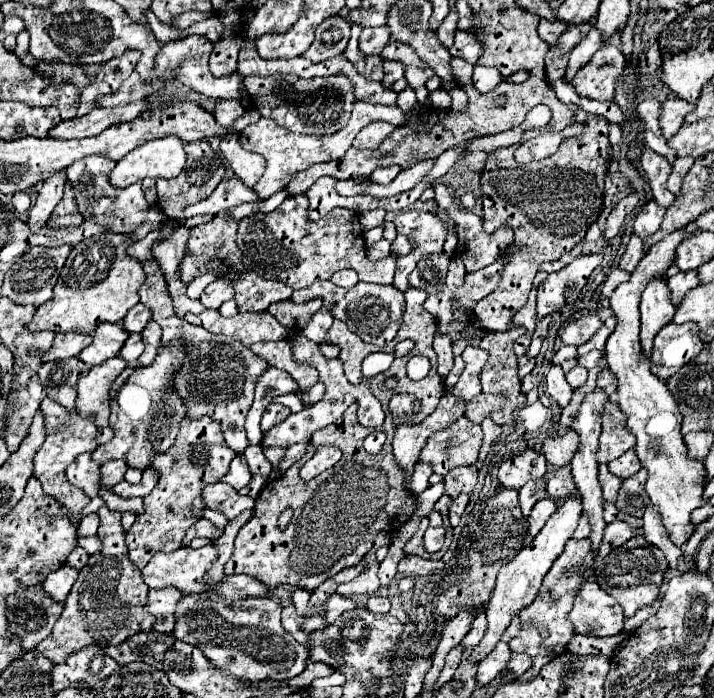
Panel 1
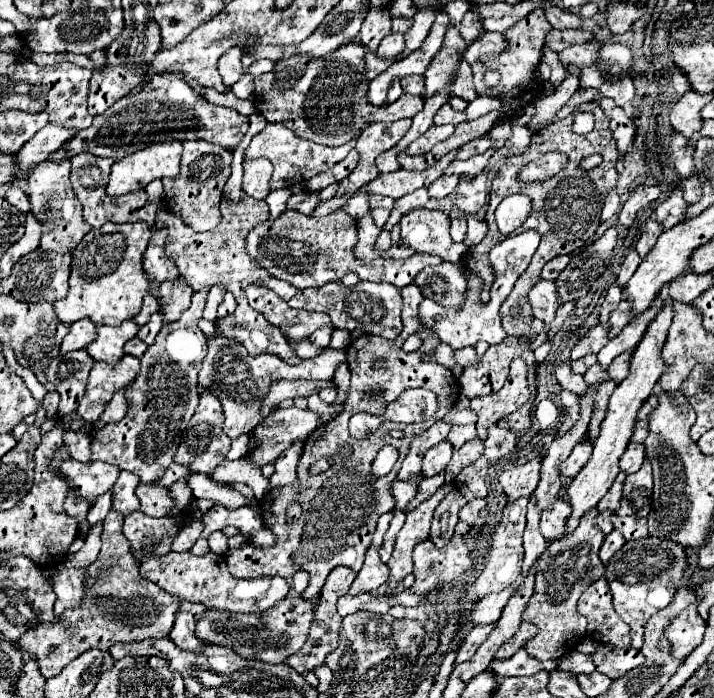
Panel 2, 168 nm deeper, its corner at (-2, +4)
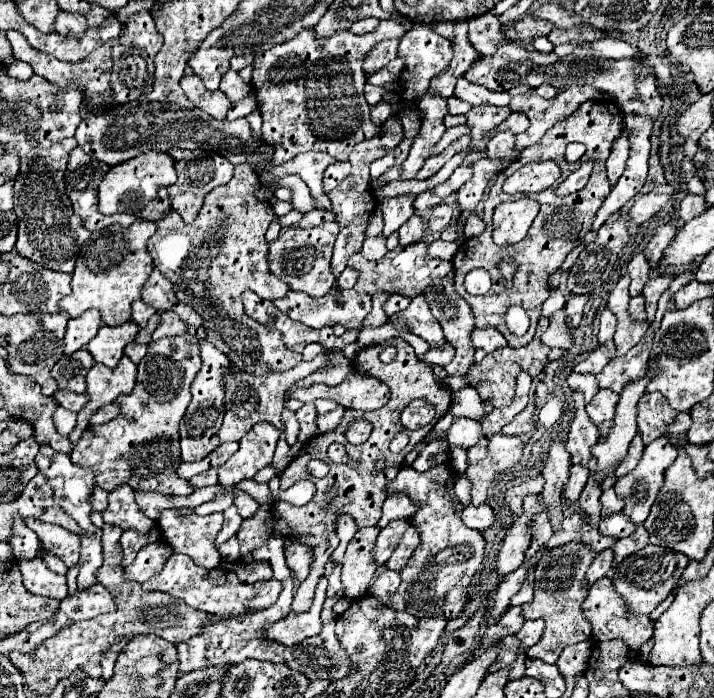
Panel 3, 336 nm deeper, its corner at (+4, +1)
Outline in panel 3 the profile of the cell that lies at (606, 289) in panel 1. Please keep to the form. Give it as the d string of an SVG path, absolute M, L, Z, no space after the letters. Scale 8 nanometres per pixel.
M604 308L600 314L600 326L598 326L598 342L612 340L616 330L616 316L610 312L610 308Z

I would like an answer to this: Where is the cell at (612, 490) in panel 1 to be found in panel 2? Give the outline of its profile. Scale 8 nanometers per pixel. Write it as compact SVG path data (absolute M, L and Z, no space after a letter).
M618 473L614 485L608 489L608 493L600 499L598 509L600 511L616 511L620 507L620 499L622 499L622 483L624 483L626 473Z

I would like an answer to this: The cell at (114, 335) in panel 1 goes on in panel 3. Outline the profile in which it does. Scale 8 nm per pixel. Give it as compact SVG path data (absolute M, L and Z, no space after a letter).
M128 320L122 326L102 326L98 330L98 334L88 342L86 350L92 354L94 362L100 362L108 368L116 368L118 360L124 354L124 346L130 344L134 340L134 336L138 334L138 326Z

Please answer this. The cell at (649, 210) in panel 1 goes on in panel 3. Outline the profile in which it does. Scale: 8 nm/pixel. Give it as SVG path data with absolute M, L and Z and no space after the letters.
M638 252L632 256L630 264L628 264L628 274L632 276L632 282L630 282L630 294L632 296L638 296L642 292L642 288L646 286L648 282L648 276L650 276L650 264L644 256L644 252Z

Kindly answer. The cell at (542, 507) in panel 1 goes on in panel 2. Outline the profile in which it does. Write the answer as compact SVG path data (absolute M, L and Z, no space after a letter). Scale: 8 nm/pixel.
M558 499L550 511L542 513L542 521L540 521L542 535L548 541L560 539L562 533L564 533L564 529L566 529L566 521L568 521L570 513L572 513L572 507L566 501Z

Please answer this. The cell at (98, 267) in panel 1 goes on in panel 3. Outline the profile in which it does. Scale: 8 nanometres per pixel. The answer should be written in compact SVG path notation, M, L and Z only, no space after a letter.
M138 220L128 228L112 224L104 230L92 232L90 240L82 244L78 264L72 272L72 294L60 302L60 310L64 310L70 318L78 318L86 310L96 308L106 326L120 326L128 322L132 316L132 302L140 300L142 286L154 268L146 248L146 242L154 232L156 224L150 220Z

